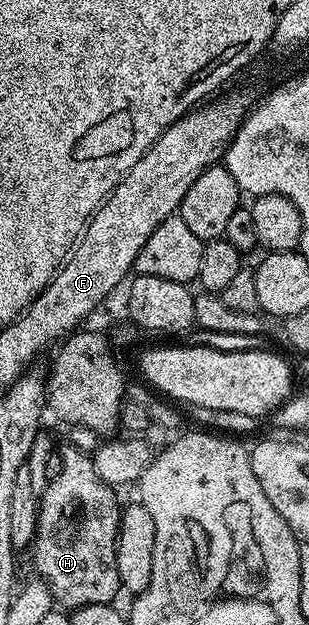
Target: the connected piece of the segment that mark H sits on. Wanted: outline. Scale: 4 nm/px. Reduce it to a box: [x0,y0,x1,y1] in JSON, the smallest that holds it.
[35,445,121,608]

